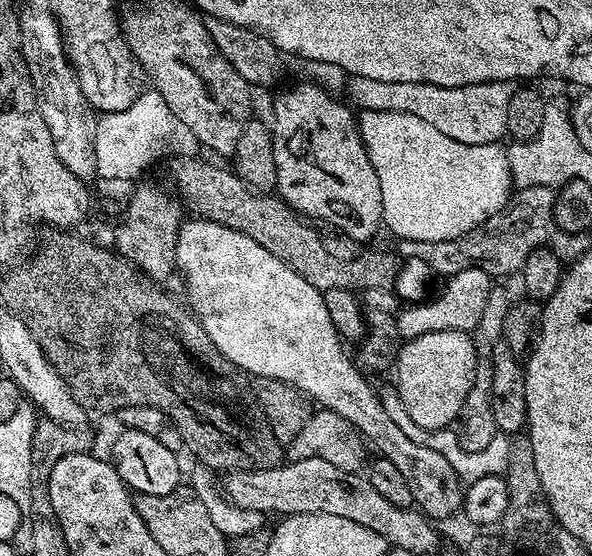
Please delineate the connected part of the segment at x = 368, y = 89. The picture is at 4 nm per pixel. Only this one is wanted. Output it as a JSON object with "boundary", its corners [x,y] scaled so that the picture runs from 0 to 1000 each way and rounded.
{"boundary":[[[601,135],[591,137],[584,146],[588,147],[588,174],[584,176],[606,200],[698,203],[698,210],[711,210],[711,218],[752,239],[752,246],[765,246],[765,254],[779,254],[785,261],[843,257],[856,243],[860,174],[867,156],[861,147],[848,142],[831,149],[779,153],[777,156],[747,156],[698,146],[677,146],[676,149],[630,146],[630,138],[603,138]]]}

